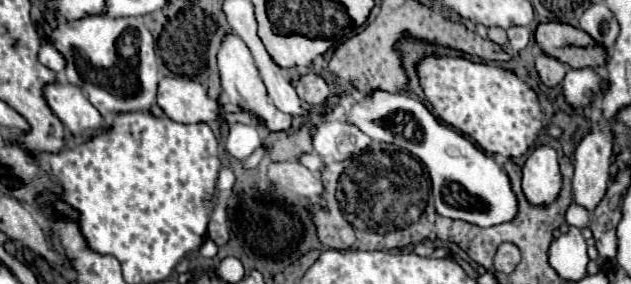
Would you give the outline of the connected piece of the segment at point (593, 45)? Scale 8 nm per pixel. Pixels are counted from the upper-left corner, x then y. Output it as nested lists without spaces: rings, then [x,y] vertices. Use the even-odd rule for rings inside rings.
[[[541,23],[535,39],[543,53],[557,57],[573,69],[603,67],[607,63],[607,49],[599,45],[589,33],[567,23]]]

